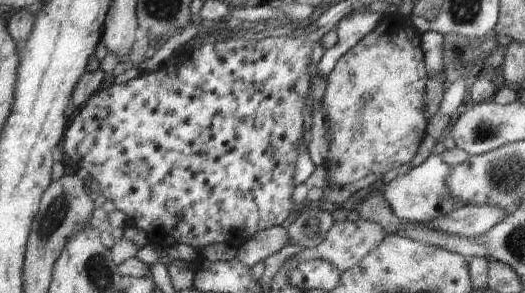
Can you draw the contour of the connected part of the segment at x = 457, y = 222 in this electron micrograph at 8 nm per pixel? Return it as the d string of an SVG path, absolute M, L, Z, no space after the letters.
M483 204L483 206L462 205L441 218L435 218L435 220L423 222L423 224L431 230L439 230L439 232L445 232L451 236L477 238L501 222L509 212L509 209L506 211L499 206L490 204Z

